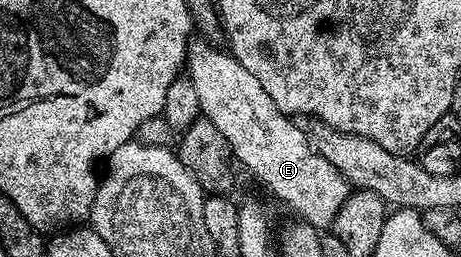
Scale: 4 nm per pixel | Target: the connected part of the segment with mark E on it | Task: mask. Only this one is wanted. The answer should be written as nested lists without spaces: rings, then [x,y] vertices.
[[[205,39],[190,40],[187,54],[187,76],[199,95],[201,117],[219,127],[223,139],[227,139],[231,147],[234,158],[240,164],[242,161],[287,208],[294,209],[300,220],[312,225],[314,230],[328,230],[339,207],[343,207],[343,203],[349,198],[351,192],[349,180],[324,155],[313,148],[308,132],[304,128],[300,129],[290,114],[275,107],[271,95],[263,91],[263,83],[259,83],[259,79],[255,79],[255,75],[251,75],[251,71],[243,67],[243,63],[235,60],[232,53],[224,48],[212,49],[209,45],[212,44]]]

